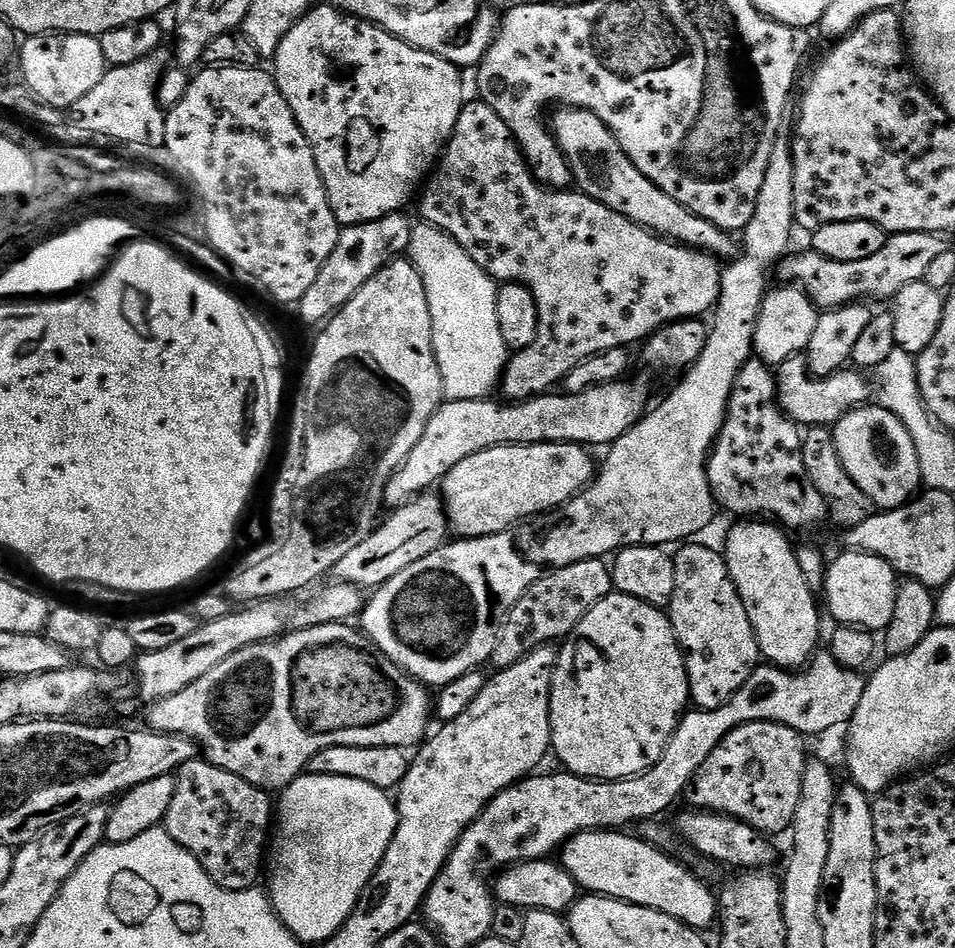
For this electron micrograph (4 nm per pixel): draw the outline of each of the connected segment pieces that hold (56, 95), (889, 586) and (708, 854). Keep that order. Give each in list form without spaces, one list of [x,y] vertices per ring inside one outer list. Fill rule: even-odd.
[[[32,34],[19,45],[18,61],[23,83],[36,99],[52,108],[67,110],[102,82],[106,65],[102,46],[95,36]]]
[[[844,550],[844,553],[836,561],[827,565],[824,573],[824,591],[822,604],[830,615],[836,619],[835,623],[849,628],[867,628],[873,634],[883,633],[890,626],[890,618],[894,618],[894,602],[896,601],[896,586],[898,574],[882,558],[865,552]]]
[[[687,810],[676,820],[674,832],[680,836],[700,856],[713,860],[716,864],[725,864],[731,870],[764,870],[776,860],[776,848],[765,833],[754,830],[749,824],[735,820],[718,812]]]

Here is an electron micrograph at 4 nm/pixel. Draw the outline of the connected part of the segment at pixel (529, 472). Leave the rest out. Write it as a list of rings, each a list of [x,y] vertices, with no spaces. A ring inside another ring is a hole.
[[[503,444],[458,462],[450,474],[438,485],[439,495],[448,516],[448,527],[457,537],[465,540],[498,534],[507,528],[546,512],[560,508],[567,500],[584,491],[594,479],[594,464],[587,447],[582,444]]]

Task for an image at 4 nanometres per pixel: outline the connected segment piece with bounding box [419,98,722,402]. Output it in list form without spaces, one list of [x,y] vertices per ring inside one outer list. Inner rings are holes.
[[[481,99],[473,100],[473,104],[472,101],[465,103],[458,114],[454,134],[449,138],[434,171],[423,185],[422,195],[419,197],[419,200],[421,199],[419,219],[425,224],[432,224],[438,230],[442,230],[450,238],[454,238],[454,242],[458,242],[458,246],[462,246],[462,250],[466,250],[466,254],[470,254],[470,258],[474,258],[474,262],[478,262],[478,266],[482,266],[485,274],[491,276],[493,280],[505,284],[525,284],[530,294],[534,294],[534,302],[538,306],[538,334],[534,334],[534,342],[530,342],[530,346],[513,351],[508,357],[508,364],[504,367],[504,374],[500,377],[498,385],[499,395],[505,401],[519,402],[528,400],[532,396],[551,393],[555,389],[552,387],[555,384],[557,387],[564,376],[570,374],[574,366],[578,366],[578,362],[586,362],[586,358],[602,350],[631,349],[632,344],[639,345],[647,341],[648,337],[653,336],[665,324],[678,320],[704,318],[715,309],[722,282],[722,264],[717,257],[711,256],[709,252],[700,252],[697,248],[687,248],[684,244],[677,244],[675,240],[666,240],[656,232],[651,232],[649,228],[630,222],[630,218],[622,218],[622,214],[614,214],[610,206],[602,206],[602,202],[590,198],[585,192],[545,187],[532,176],[532,171],[520,152],[519,143],[506,122]]]

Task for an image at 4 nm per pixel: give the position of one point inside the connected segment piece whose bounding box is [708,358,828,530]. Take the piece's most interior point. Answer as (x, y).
(759, 450)

